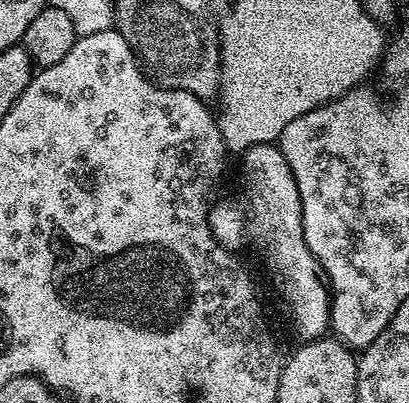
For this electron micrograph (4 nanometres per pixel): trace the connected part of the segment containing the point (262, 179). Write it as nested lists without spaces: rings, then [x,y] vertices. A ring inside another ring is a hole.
[[[268,142],[245,151],[241,158],[242,187],[235,198],[223,197],[217,204],[211,205],[210,230],[214,239],[231,252],[242,252],[246,245],[262,250],[267,268],[278,281],[283,300],[290,305],[295,332],[302,340],[321,338],[330,324],[332,295],[320,260],[312,256],[308,240],[304,240],[296,176],[292,176],[292,168],[288,168],[288,160],[284,160],[281,148]]]

